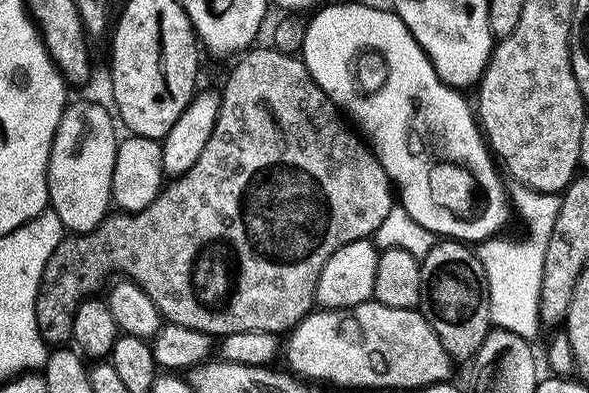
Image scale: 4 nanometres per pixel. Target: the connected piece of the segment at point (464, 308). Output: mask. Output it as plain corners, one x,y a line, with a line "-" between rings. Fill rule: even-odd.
452,240
438,241
430,254
421,262
419,309
431,324
431,328
435,328
435,336
439,336
443,348
447,348
447,356
451,356
454,363
472,363
494,329
489,286
491,286
491,280
484,272
478,251
470,248
466,243

